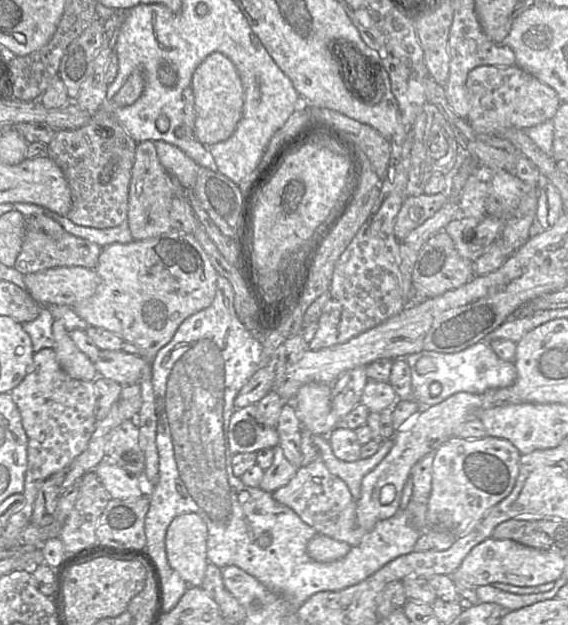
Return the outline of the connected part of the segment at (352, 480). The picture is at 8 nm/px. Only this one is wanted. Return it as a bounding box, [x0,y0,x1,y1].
[313,435,394,501]

